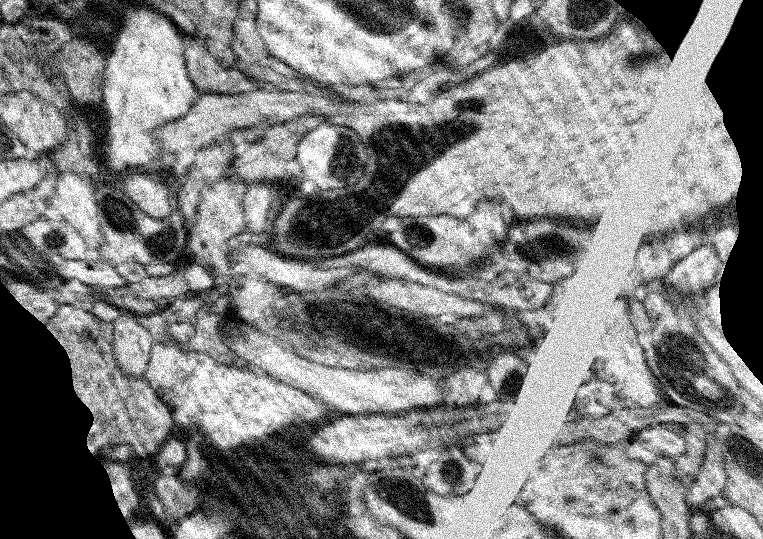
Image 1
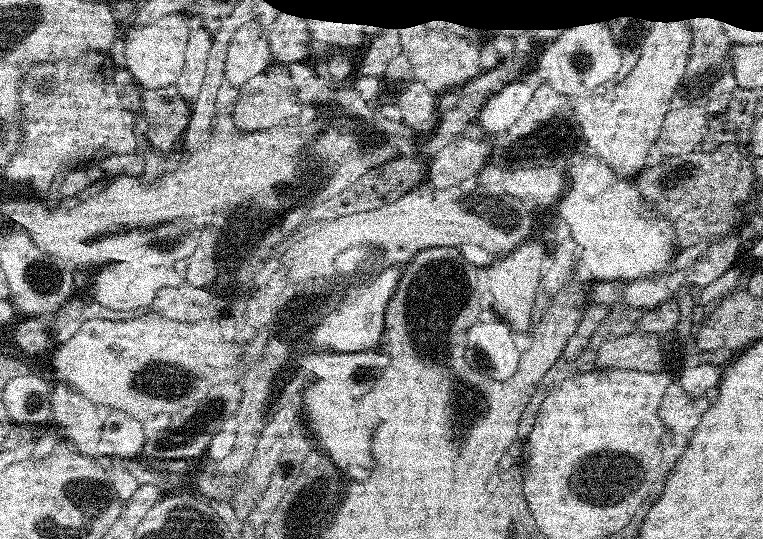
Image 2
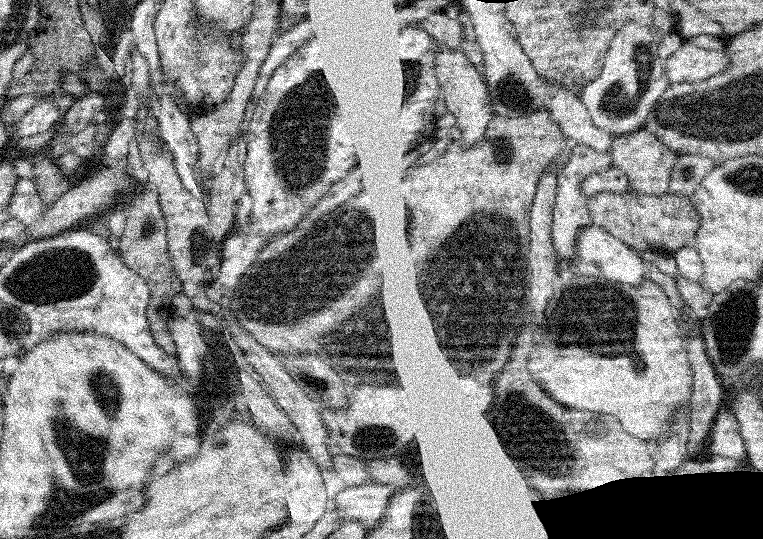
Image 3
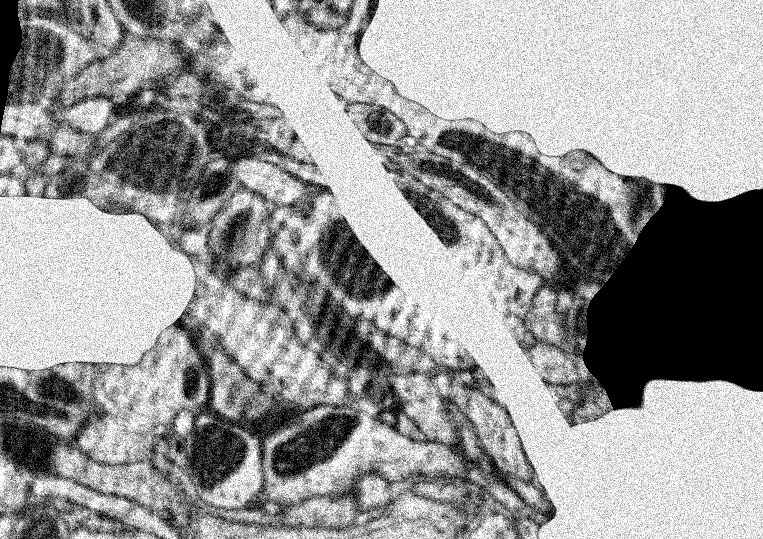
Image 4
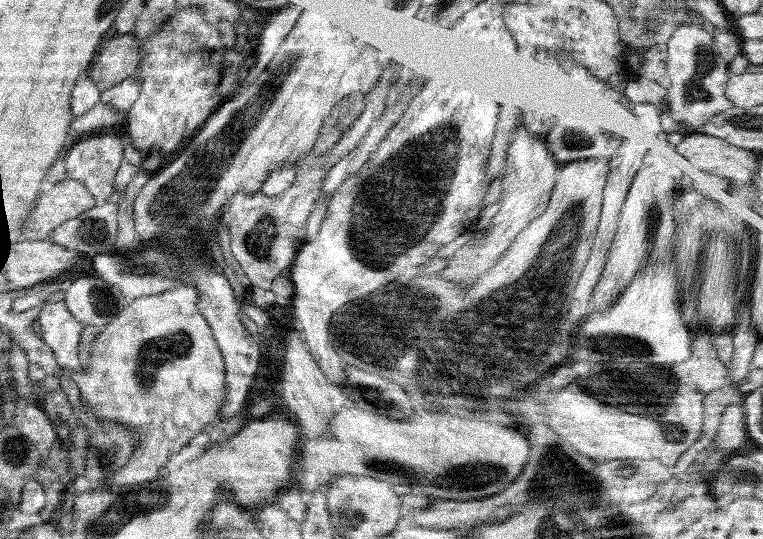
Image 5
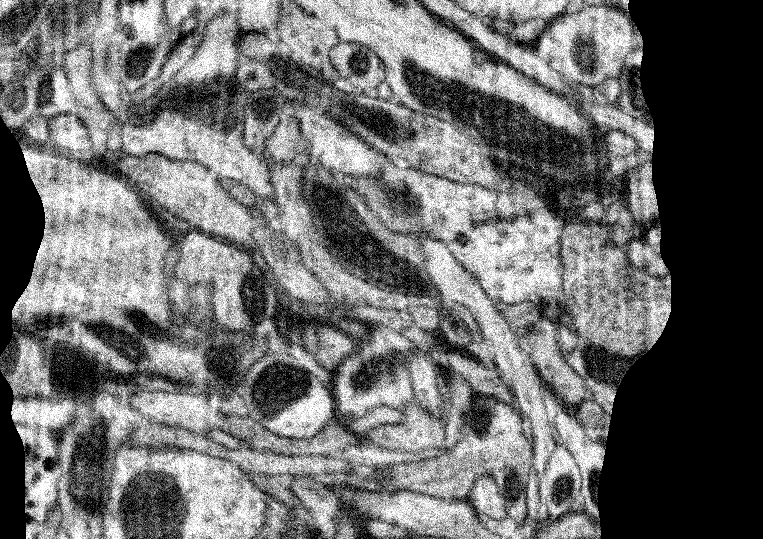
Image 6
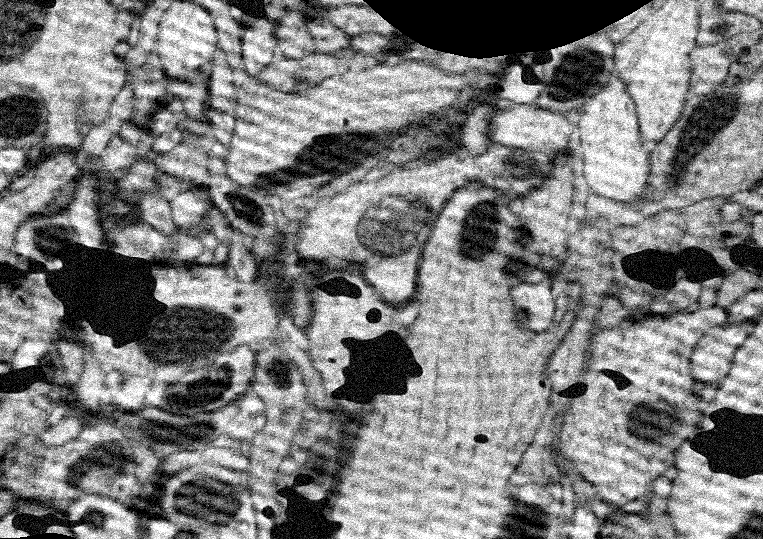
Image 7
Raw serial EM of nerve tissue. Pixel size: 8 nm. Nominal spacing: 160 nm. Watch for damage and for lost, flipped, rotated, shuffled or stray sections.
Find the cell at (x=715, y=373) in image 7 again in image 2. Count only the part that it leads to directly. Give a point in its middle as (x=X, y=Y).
(x=681, y=414)

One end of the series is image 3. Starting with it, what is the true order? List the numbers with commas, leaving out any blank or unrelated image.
3, 5, 4, 6, 1, 2, 7

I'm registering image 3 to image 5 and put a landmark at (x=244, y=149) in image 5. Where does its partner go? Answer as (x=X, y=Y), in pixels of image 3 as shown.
(x=163, y=169)

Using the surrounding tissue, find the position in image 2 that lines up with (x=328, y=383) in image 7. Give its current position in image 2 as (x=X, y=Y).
(x=310, y=440)

